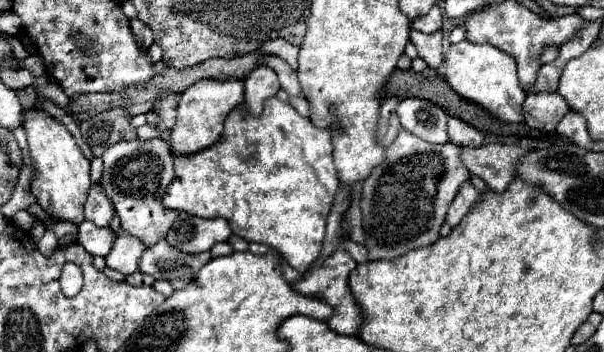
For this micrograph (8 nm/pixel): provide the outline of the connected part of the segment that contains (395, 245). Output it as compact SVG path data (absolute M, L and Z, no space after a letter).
M401 131L387 147L385 161L363 183L361 213L369 259L395 259L439 239L439 227L459 183L471 177L457 153L451 143L431 145L407 131Z

